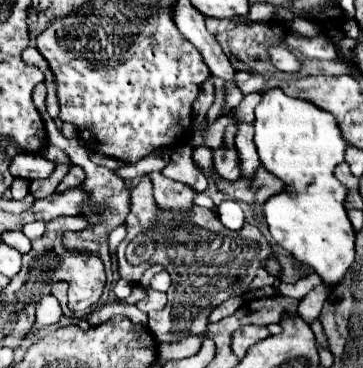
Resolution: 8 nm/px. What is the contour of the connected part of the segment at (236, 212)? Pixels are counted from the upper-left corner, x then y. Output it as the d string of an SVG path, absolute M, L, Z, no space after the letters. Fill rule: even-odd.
M224 199L218 205L216 213L218 213L220 221L224 223L224 227L228 227L232 231L238 231L244 225L244 211L242 211L242 207L234 199Z

